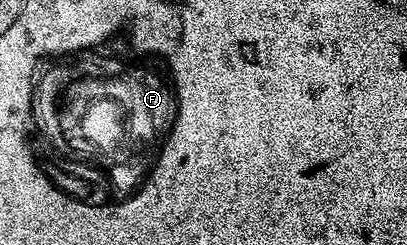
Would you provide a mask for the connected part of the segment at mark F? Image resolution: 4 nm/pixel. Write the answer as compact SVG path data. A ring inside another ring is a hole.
M119 26L119 27L118 27L118 28L113 28L113 34L111 34L111 38L110 38L110 39L109 39L109 41L108 41L108 43L109 43L109 45L108 45L108 48L109 48L109 47L110 47L110 48L109 48L109 56L97 56L97 57L95 57L95 58L94 58L94 60L85 60L85 61L83 61L83 62L82 62L82 64L81 64L81 68L82 68L82 70L83 70L83 71L85 71L85 72L86 72L86 74L87 74L87 75L89 75L89 76L125 76L125 77L123 77L123 78L122 78L122 80L113 80L113 81L111 81L111 82L110 82L110 84L101 84L101 85L99 85L99 86L98 86L98 88L97 88L97 89L95 89L95 90L94 90L94 92L93 92L93 100L94 100L94 104L93 104L93 105L91 105L91 106L90 106L90 108L89 108L89 109L87 109L87 110L86 110L86 112L85 112L85 108L84 108L84 104L85 104L85 80L84 80L84 78L83 78L83 77L81 77L81 68L80 68L80 66L79 66L79 65L77 65L77 59L78 59L78 57L77 57L77 56L76 56L76 55L73 55L73 54L69 54L69 55L65 55L65 54L61 54L61 55L57 55L57 54L53 54L53 55L50 55L50 56L49 56L49 57L48 57L48 59L46 59L46 60L45 60L45 61L44 61L44 62L42 62L42 63L40 63L40 64L38 64L38 65L37 65L37 70L36 70L36 72L34 72L34 74L33 74L33 99L32 99L32 101L31 101L31 103L30 103L30 105L29 105L29 115L30 115L30 117L31 117L31 135L30 135L30 136L29 136L29 146L30 146L30 148L32 148L32 149L33 149L33 154L34 154L34 156L36 156L36 158L37 158L37 163L38 163L38 164L40 164L40 165L42 165L42 166L45 166L45 165L48 165L48 168L47 168L47 174L48 174L48 176L49 176L49 177L50 177L50 178L51 178L51 182L52 182L52 183L53 183L53 184L57 184L57 185L59 185L59 187L60 187L60 188L63 188L63 189L68 189L68 193L69 193L69 196L70 196L70 197L71 197L71 198L75 198L75 202L79 202L79 203L80 203L80 204L83 204L83 203L86 203L86 200L87 200L87 198L88 198L88 200L87 200L87 203L88 203L88 204L89 204L89 205L90 205L90 206L92 206L92 207L93 207L93 208L106 208L106 207L107 207L107 206L119 206L119 205L120 205L120 204L129 204L129 200L133 200L133 196L137 196L137 192L141 192L141 188L142 188L142 186L143 186L143 182L147 182L147 181L149 181L149 179L150 179L150 178L151 178L151 174L152 174L152 172L157 172L157 168L161 168L161 156L165 156L165 148L169 148L169 140L173 140L173 132L177 132L177 120L181 120L181 88L177 88L177 72L173 72L173 68L172 68L172 67L171 67L171 66L170 66L170 64L169 64L169 63L168 63L168 62L166 62L166 60L165 60L165 52L156 52L156 54L155 54L155 56L156 56L156 59L157 59L157 61L156 61L156 63L157 63L157 68L156 68L156 66L155 66L155 65L153 65L153 64L145 64L145 60L147 60L147 54L146 54L146 53L145 53L145 51L143 51L143 50L142 50L142 48L136 48L136 46L135 46L135 45L133 45L133 28L132 28L132 26ZM53 76L57 76L57 80L58 80L58 82L59 82L59 83L61 83L61 84L65 84L65 83L67 83L67 82L68 82L68 80L70 80L70 84L69 84L69 85L67 85L67 86L66 86L66 88L65 88L65 92L66 92L66 96L65 96L65 100L66 100L66 101L65 101L65 100L64 100L64 98L63 98L63 97L61 97L61 96L57 96L57 97L55 97L55 98L54 98L54 100L53 100ZM52 128L53 128L53 136L54 136L54 138L55 138L55 139L57 139L57 140L61 140L61 139L65 139L65 144L66 144L66 146L67 146L67 147L69 147L69 148L73 148L73 172L74 172L74 174L75 174L75 175L77 175L77 176L85 176L85 175L87 175L87 174L88 174L88 172L90 172L90 176L89 176L89 177L87 177L87 178L86 178L86 180L73 180L73 181L71 181L71 182L70 182L70 184L69 184L69 180L68 180L68 178L67 178L67 177L65 177L65 176L61 176L61 168L65 168L65 167L67 167L67 166L68 166L68 164L69 164L69 160L68 160L68 158L67 158L67 157L65 157L65 156L53 156L53 157L51 157L51 158L50 158L50 160L49 160L49 131L51 131L51 130L52 130Z

